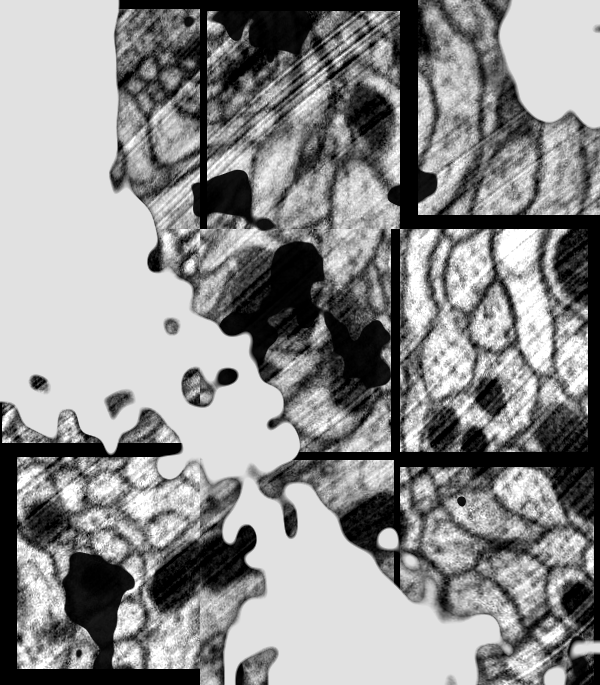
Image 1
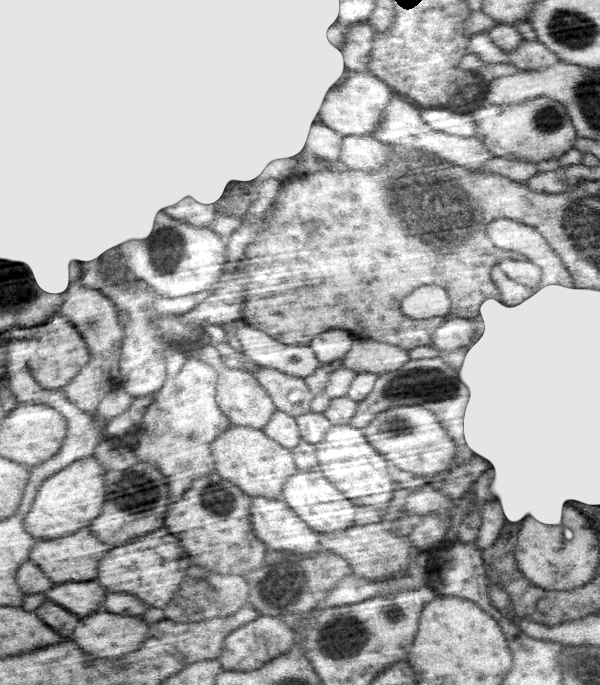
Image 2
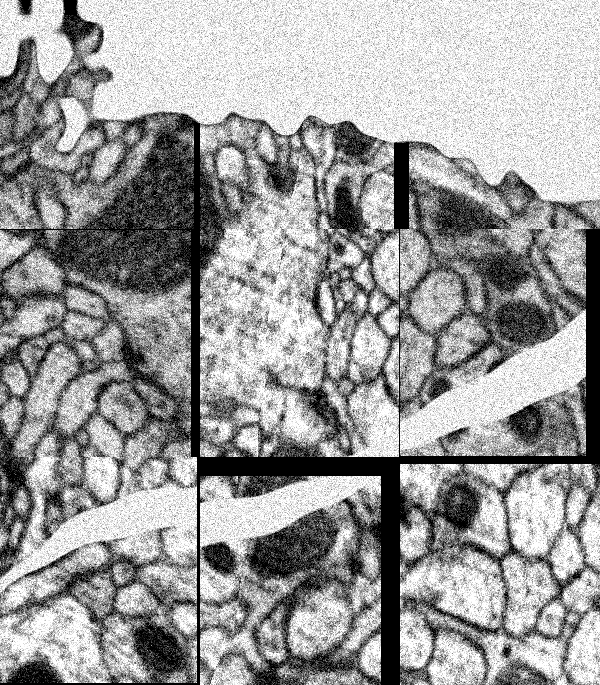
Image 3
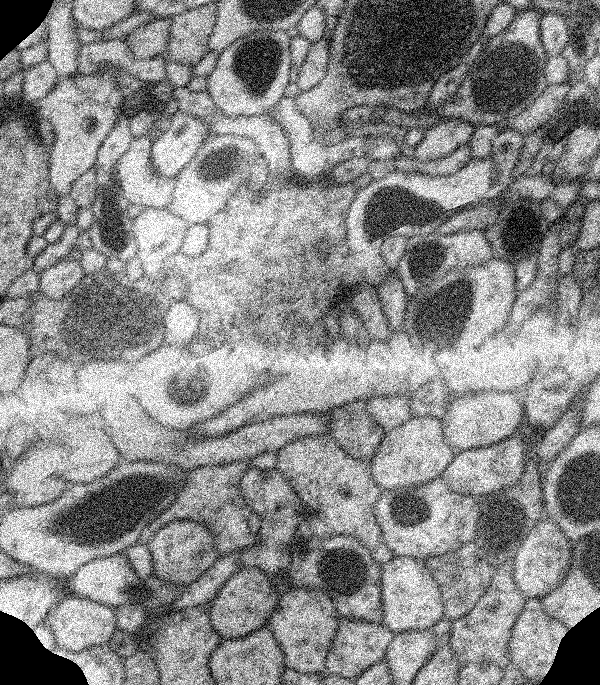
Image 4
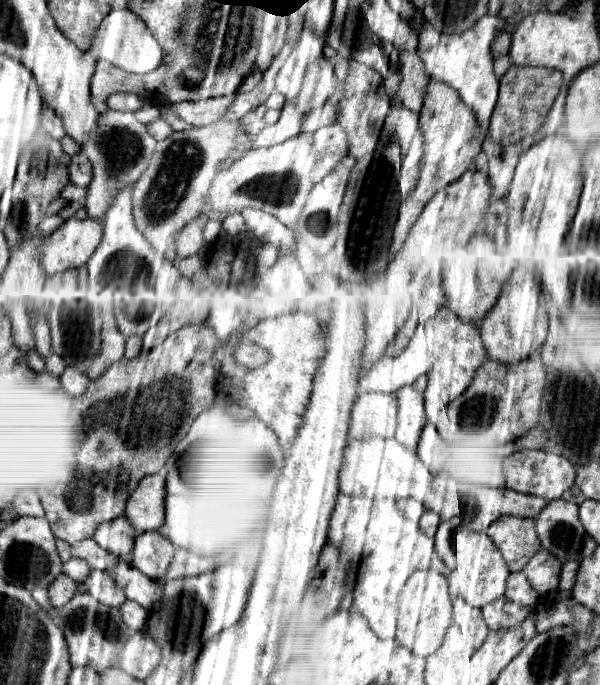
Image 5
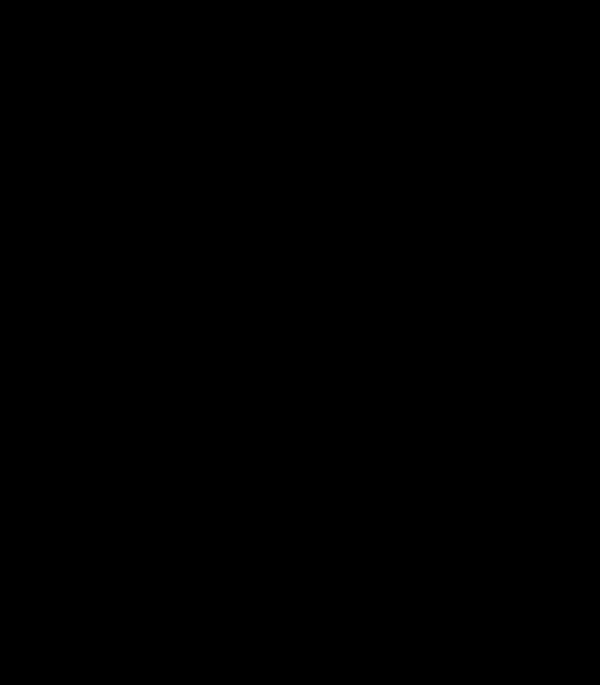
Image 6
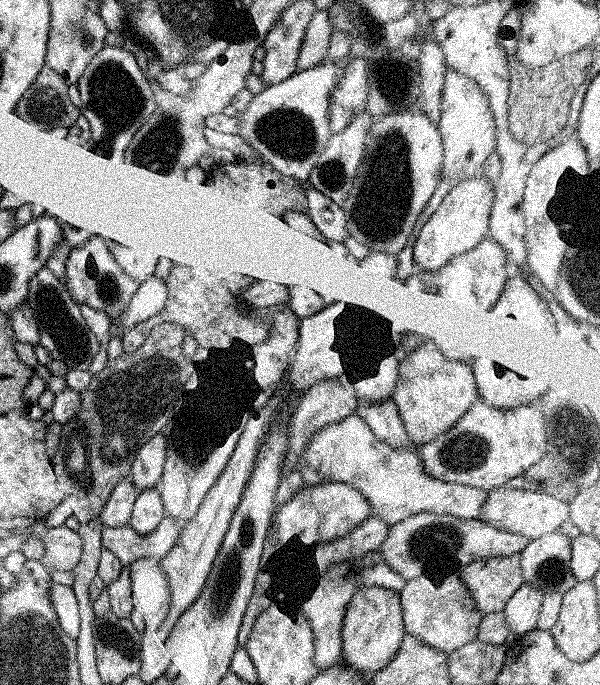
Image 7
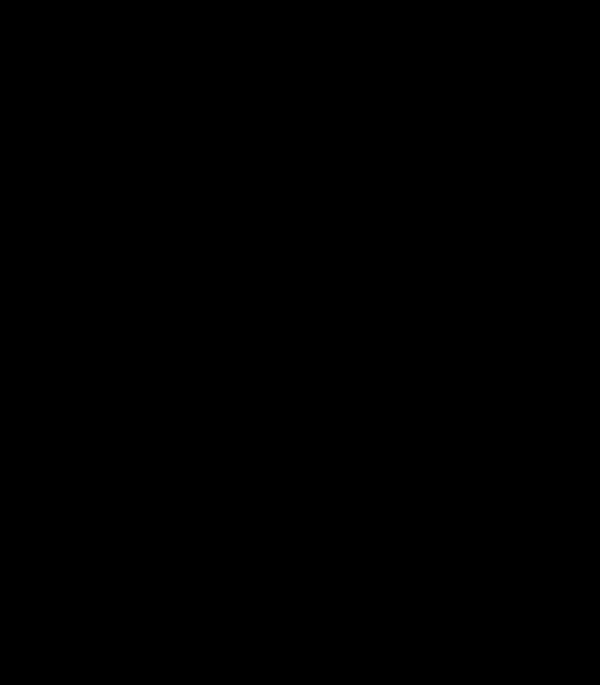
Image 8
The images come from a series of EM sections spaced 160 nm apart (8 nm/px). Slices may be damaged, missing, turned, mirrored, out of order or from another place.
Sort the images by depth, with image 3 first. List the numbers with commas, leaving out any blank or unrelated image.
3, 2, 4, 7, 5, 1

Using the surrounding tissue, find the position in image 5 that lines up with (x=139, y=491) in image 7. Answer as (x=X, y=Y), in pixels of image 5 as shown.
(x=147, y=520)

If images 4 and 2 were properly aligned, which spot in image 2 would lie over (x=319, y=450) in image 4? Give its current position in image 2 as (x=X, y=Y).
(x=201, y=393)

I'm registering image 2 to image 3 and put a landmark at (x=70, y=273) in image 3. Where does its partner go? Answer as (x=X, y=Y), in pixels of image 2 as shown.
(x=368, y=138)

